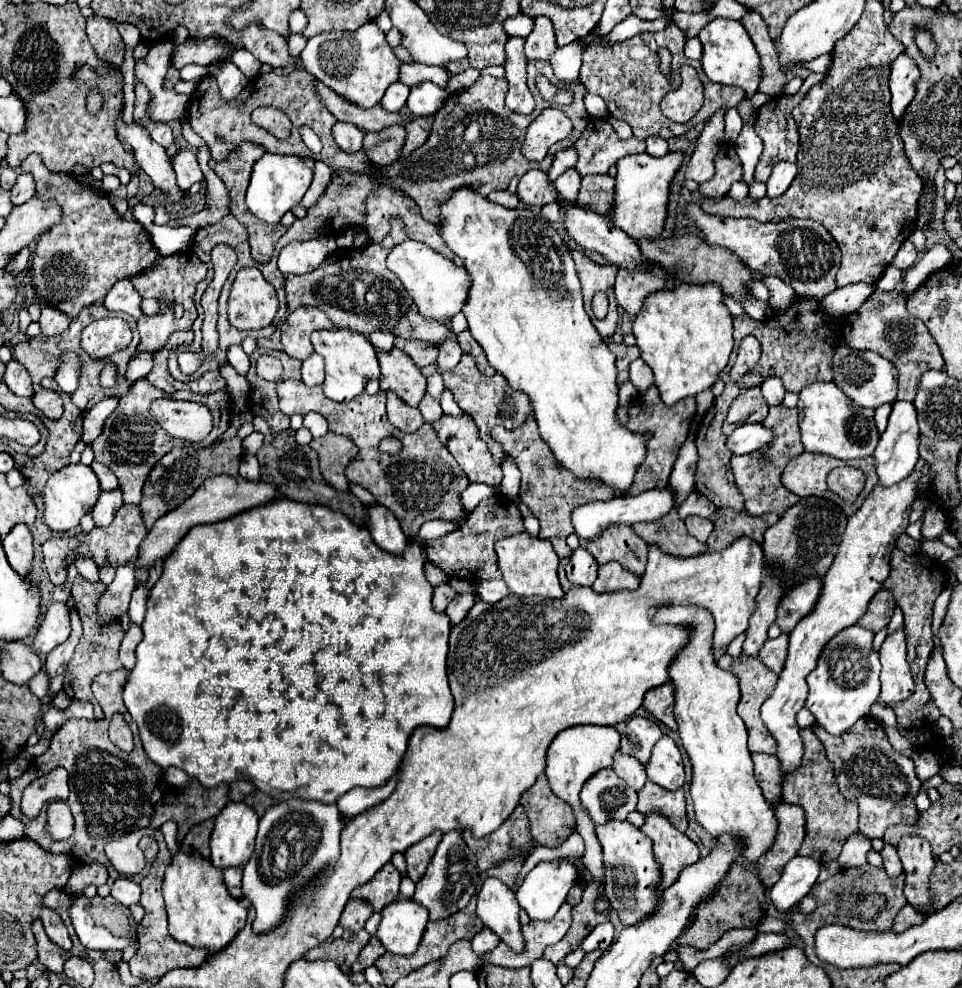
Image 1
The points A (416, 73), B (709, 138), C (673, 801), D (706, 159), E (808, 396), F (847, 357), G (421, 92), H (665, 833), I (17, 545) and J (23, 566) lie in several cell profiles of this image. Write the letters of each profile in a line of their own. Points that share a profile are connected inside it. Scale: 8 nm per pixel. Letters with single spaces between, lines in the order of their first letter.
A
B D
C
E
F
G
H
I J

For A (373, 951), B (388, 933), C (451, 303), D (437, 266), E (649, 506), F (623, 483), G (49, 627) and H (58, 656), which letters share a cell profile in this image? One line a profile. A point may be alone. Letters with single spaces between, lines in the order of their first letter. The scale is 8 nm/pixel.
A
B
C D
E
F
G
H

